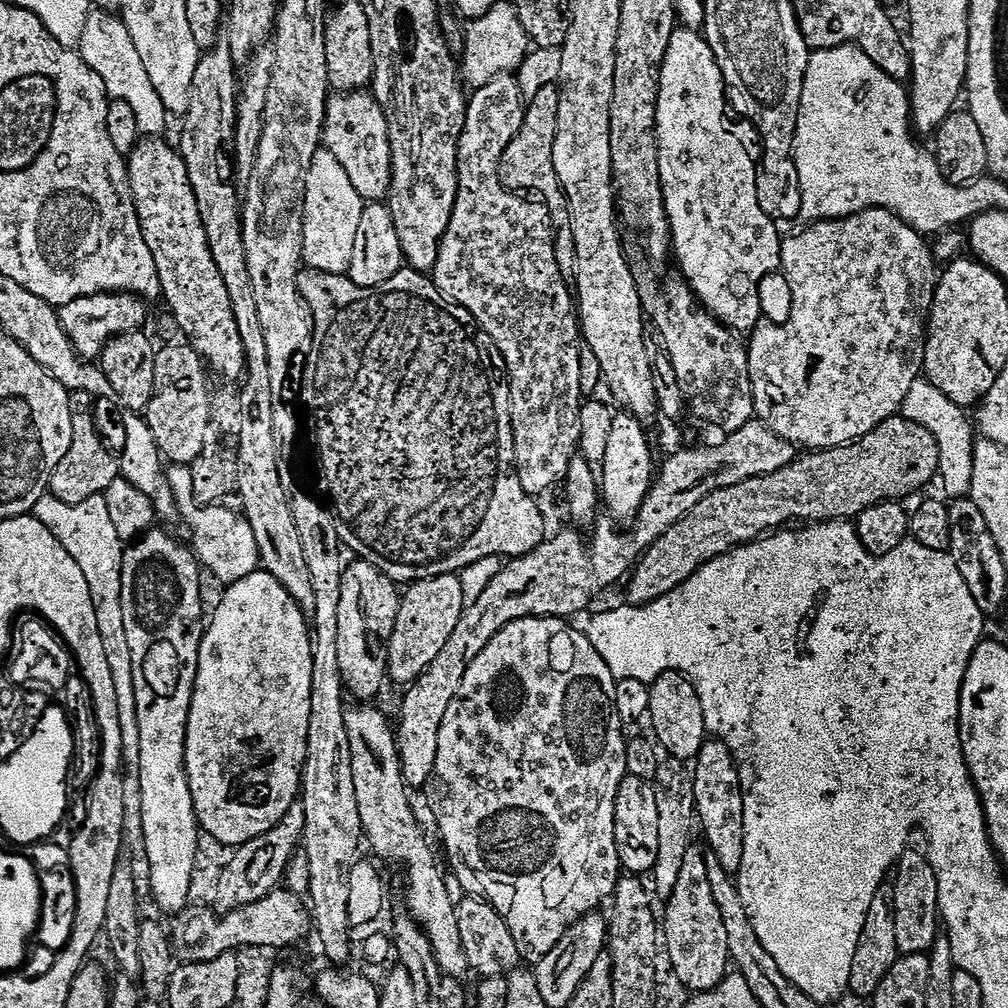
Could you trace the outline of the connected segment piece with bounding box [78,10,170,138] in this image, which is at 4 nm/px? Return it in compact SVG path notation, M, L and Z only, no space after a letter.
M103 10L89 11L86 30L82 32L78 49L80 57L102 78L111 99L127 102L137 119L141 133L148 138L156 138L170 121L170 113L162 106L162 98L158 98L158 90L154 90L154 82L150 74L146 74L146 66L142 66L142 58L134 46L134 38L130 38L130 30L116 12Z

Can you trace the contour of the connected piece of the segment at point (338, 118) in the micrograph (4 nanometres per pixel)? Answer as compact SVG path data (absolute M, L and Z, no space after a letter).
M364 90L333 95L328 101L328 113L324 115L322 144L334 158L344 161L344 169L352 173L365 201L375 201L376 188L389 183L392 171L388 119L375 95Z

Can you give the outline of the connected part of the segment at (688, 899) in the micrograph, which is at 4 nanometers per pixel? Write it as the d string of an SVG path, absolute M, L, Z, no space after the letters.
M693 846L688 849L682 862L682 870L678 874L678 886L674 886L672 895L667 897L668 909L665 910L664 916L662 912L662 940L665 945L668 943L668 960L676 971L675 979L692 994L708 992L719 987L730 972L726 922L722 922L722 910L718 902L714 902L714 890L710 890L708 856L700 853L698 848Z

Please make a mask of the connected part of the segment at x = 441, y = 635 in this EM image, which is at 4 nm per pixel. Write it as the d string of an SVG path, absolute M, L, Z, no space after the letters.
M459 575L415 581L403 593L396 625L388 643L388 676L403 686L415 684L431 668L438 654L442 654L442 646L450 642L450 634L454 634L458 622L464 617L465 607Z

